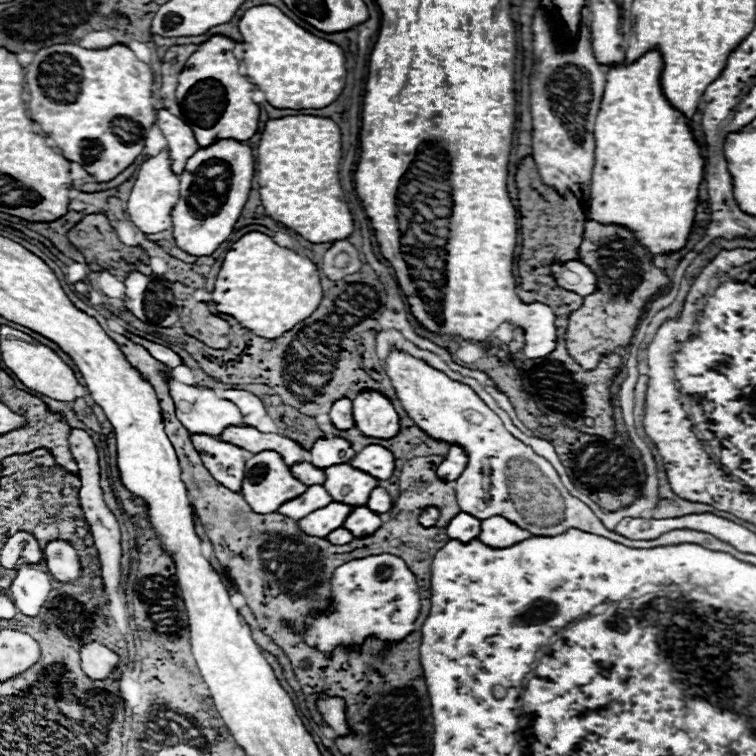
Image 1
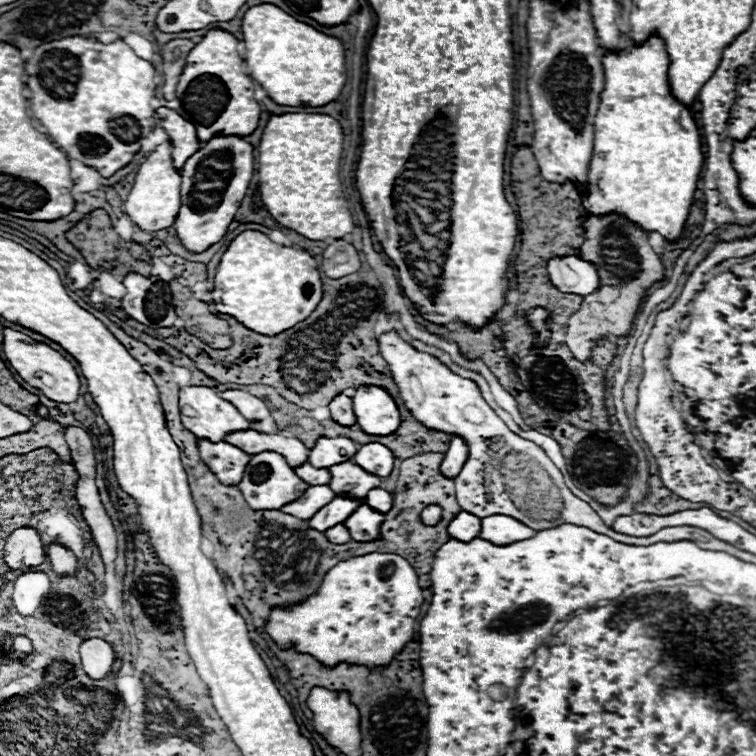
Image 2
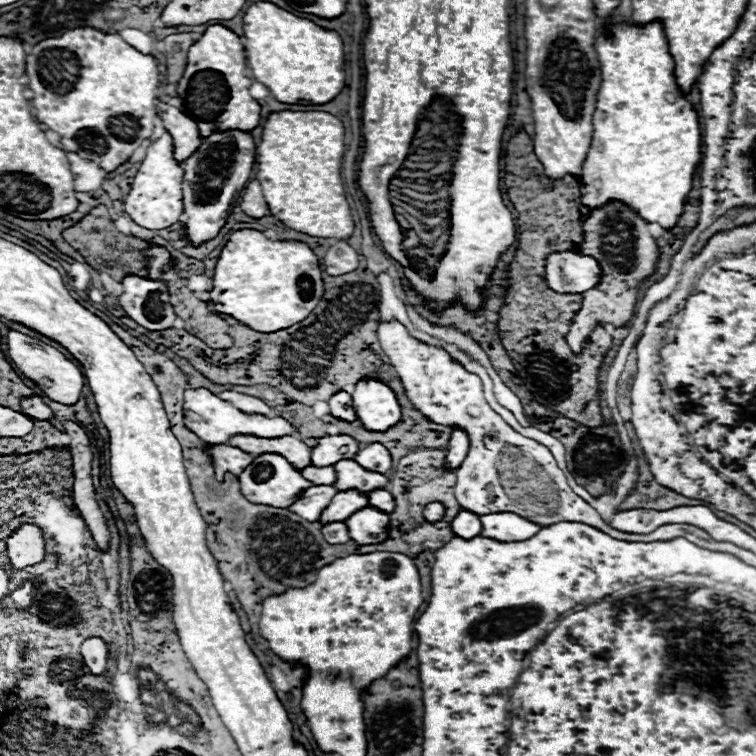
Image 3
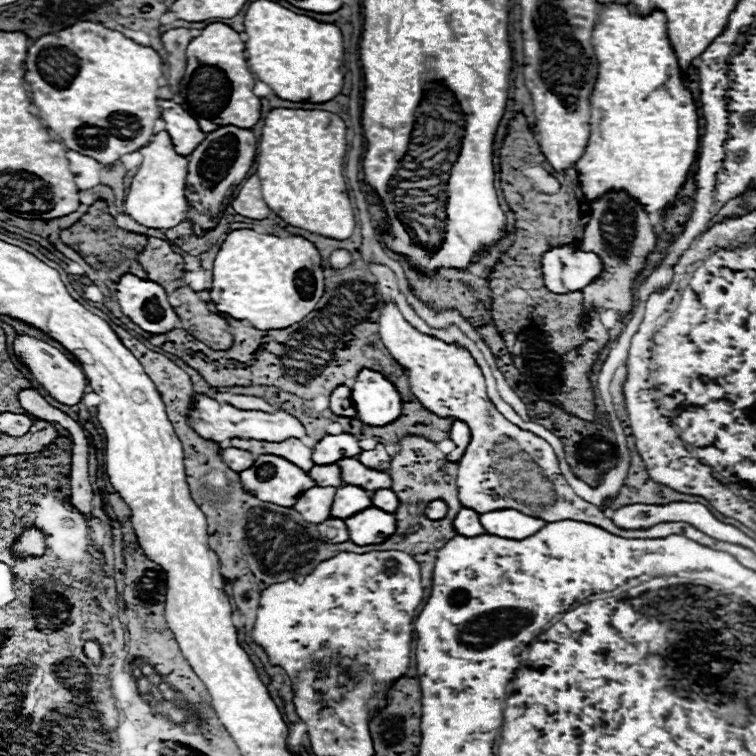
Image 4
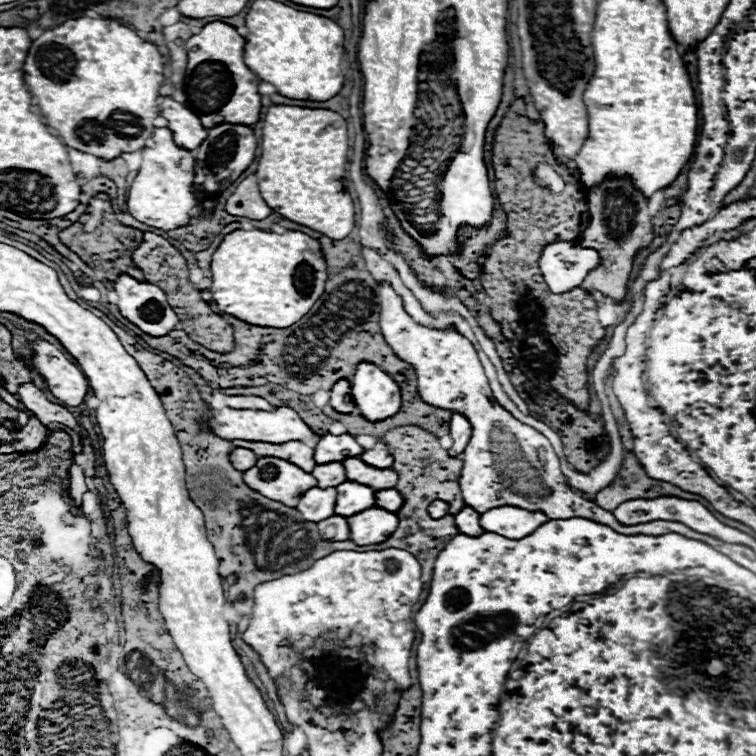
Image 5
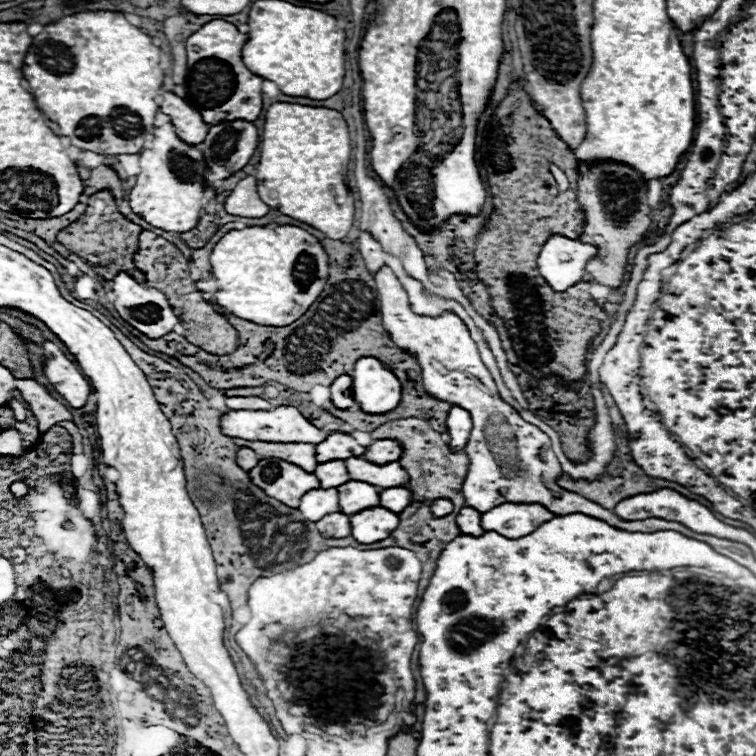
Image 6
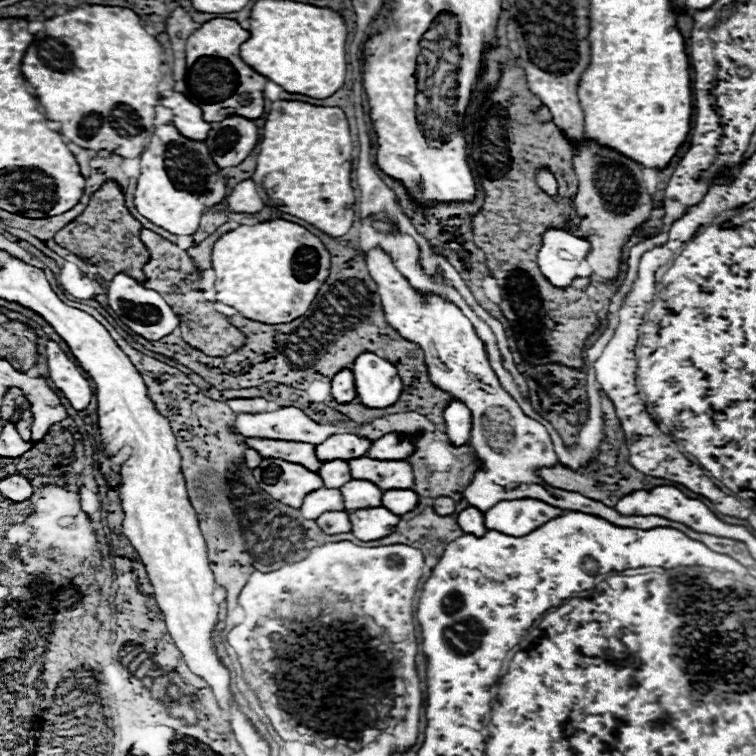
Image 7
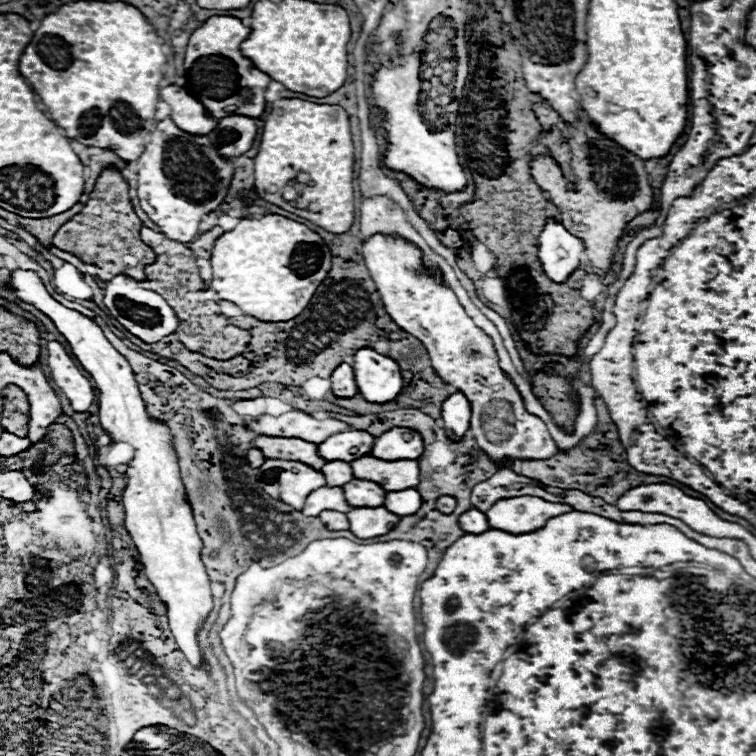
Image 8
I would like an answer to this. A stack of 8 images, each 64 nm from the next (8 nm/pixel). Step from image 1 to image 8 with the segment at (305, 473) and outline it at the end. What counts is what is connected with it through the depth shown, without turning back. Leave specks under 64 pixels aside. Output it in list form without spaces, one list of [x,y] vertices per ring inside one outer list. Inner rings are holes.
[[[342,460],[326,462],[322,466],[322,474],[326,476],[326,486],[342,486],[342,484],[354,480],[352,466],[348,462],[342,462]]]

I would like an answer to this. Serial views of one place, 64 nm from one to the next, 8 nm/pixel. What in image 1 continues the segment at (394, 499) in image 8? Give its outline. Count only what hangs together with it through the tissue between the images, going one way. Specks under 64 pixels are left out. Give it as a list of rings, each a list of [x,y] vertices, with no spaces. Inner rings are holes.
[[[378,486],[378,488],[374,488],[370,492],[366,506],[374,508],[374,512],[378,512],[378,514],[384,514],[384,512],[388,512],[392,508],[392,498],[390,498],[390,494],[384,488]]]

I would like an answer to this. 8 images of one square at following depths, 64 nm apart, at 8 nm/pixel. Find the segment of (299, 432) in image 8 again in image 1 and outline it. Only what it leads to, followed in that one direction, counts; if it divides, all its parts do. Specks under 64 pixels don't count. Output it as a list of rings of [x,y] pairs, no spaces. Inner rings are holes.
[[[170,380],[170,394],[176,404],[178,420],[194,434],[202,432],[218,438],[222,428],[244,424],[238,408],[230,400],[222,400],[210,388],[186,386]]]

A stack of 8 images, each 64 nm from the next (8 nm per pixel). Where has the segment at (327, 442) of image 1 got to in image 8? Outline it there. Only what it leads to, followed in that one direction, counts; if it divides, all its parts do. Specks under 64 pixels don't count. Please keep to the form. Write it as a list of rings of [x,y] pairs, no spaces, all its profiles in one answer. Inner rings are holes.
[[[346,430],[332,434],[328,440],[318,444],[318,454],[324,460],[346,460],[352,462],[358,456],[370,454],[370,448],[374,444],[374,436],[364,430]]]

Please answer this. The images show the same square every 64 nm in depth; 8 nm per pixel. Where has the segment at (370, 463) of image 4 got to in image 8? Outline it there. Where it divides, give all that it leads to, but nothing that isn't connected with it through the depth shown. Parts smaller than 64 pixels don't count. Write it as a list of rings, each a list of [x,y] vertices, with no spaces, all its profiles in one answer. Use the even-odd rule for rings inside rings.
[[[390,428],[388,432],[376,436],[376,442],[370,450],[370,456],[378,456],[380,460],[416,460],[424,452],[422,436],[410,428]]]

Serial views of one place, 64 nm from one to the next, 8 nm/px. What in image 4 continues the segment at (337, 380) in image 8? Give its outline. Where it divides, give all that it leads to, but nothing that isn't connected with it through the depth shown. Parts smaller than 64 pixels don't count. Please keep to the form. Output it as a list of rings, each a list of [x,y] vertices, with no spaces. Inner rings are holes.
[[[338,386],[332,394],[330,394],[330,410],[338,416],[356,416],[356,408],[352,404],[350,398],[350,388],[348,386]]]

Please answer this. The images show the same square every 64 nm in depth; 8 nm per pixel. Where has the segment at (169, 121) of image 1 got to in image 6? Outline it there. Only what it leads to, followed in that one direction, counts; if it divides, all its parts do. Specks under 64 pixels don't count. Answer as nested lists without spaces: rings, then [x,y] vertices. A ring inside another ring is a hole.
[[[164,92],[162,96],[164,96],[164,102],[160,104],[160,110],[170,116],[170,122],[174,124],[176,134],[188,144],[200,144],[206,138],[210,126],[204,124],[202,116],[198,116],[198,110],[190,108],[190,104],[186,104],[184,98],[172,92]]]

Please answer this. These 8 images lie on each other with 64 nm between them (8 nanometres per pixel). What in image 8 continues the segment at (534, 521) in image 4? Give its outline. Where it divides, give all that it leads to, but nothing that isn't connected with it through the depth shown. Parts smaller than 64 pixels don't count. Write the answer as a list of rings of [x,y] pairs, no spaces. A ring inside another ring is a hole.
[[[516,496],[498,500],[488,512],[488,524],[496,530],[506,530],[512,534],[524,534],[542,528],[550,518],[570,512],[572,506],[548,502],[538,496]]]

